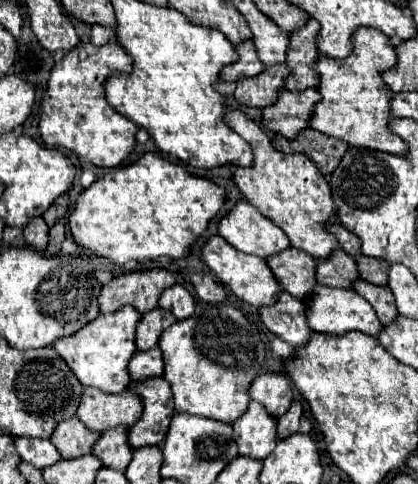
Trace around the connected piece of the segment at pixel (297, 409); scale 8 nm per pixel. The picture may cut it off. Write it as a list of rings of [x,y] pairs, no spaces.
[[[292,402],[290,410],[278,418],[278,438],[286,438],[286,436],[298,432],[300,416],[302,416],[302,404]]]

